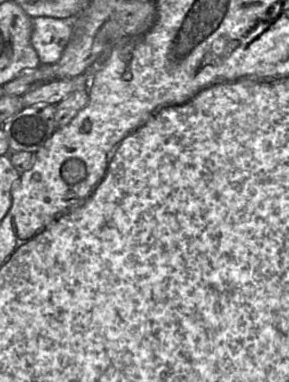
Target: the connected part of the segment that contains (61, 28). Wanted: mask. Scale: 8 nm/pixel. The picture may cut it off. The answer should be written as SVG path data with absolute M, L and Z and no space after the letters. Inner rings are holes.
M77 16L68 18L36 17L32 19L31 43L41 64L57 63L68 44Z

